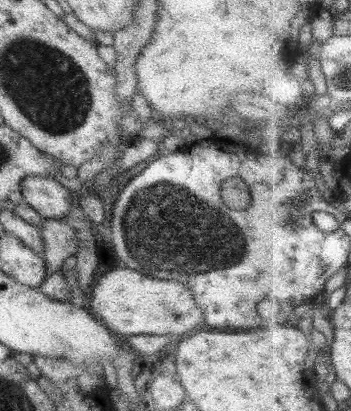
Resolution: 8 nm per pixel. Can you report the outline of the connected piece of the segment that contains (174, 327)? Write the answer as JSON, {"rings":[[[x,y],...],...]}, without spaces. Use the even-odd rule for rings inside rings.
{"rings":[[[115,268],[99,276],[92,286],[90,307],[109,331],[121,338],[135,334],[170,334],[188,336],[205,326],[205,312],[195,304],[191,290],[181,282],[167,282],[146,276],[136,270]]]}

